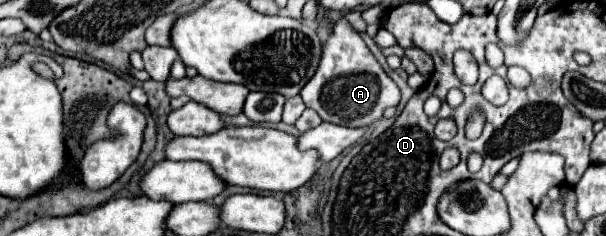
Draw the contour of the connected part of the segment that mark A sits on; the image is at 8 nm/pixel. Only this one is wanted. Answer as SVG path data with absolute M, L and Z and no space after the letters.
M340 18L332 34L322 46L322 58L316 74L302 88L300 96L304 104L318 112L324 122L348 126L348 128L364 128L382 118L384 108L396 106L400 102L400 90L394 80L382 70L378 60L368 50L362 36L350 26L346 18Z

